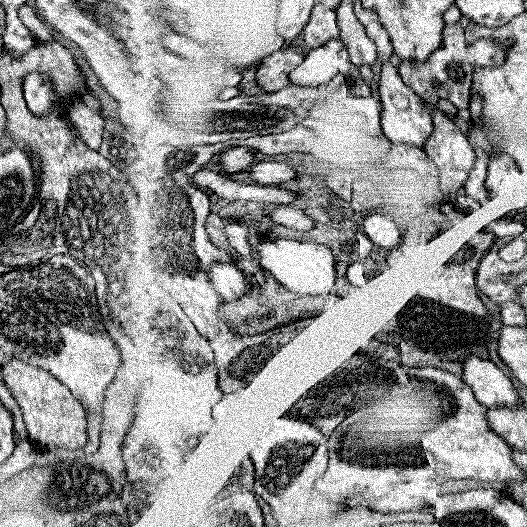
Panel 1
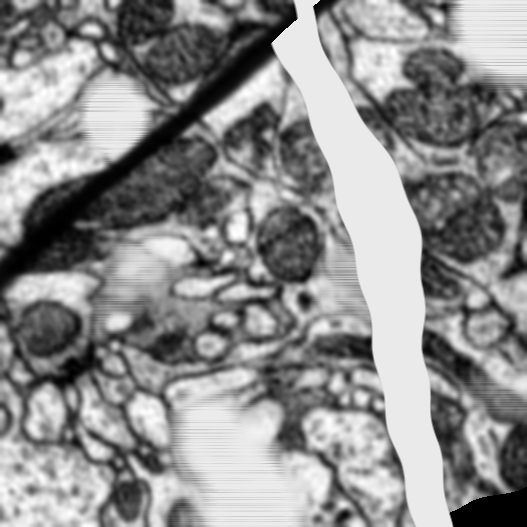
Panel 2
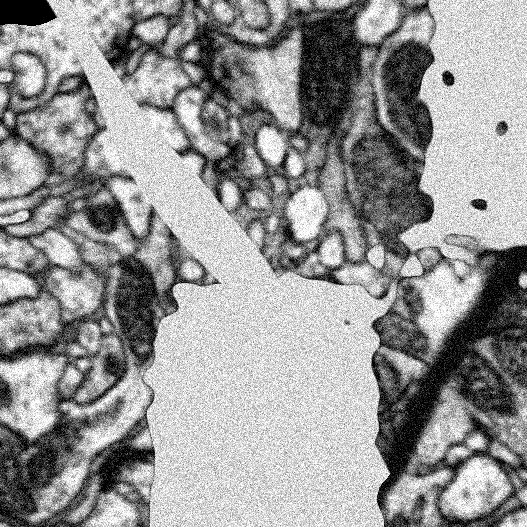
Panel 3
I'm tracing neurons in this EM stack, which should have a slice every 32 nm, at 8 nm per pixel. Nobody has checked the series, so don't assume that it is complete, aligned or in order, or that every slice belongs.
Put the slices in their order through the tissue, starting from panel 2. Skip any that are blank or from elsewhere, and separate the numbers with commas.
2, 1, 3

